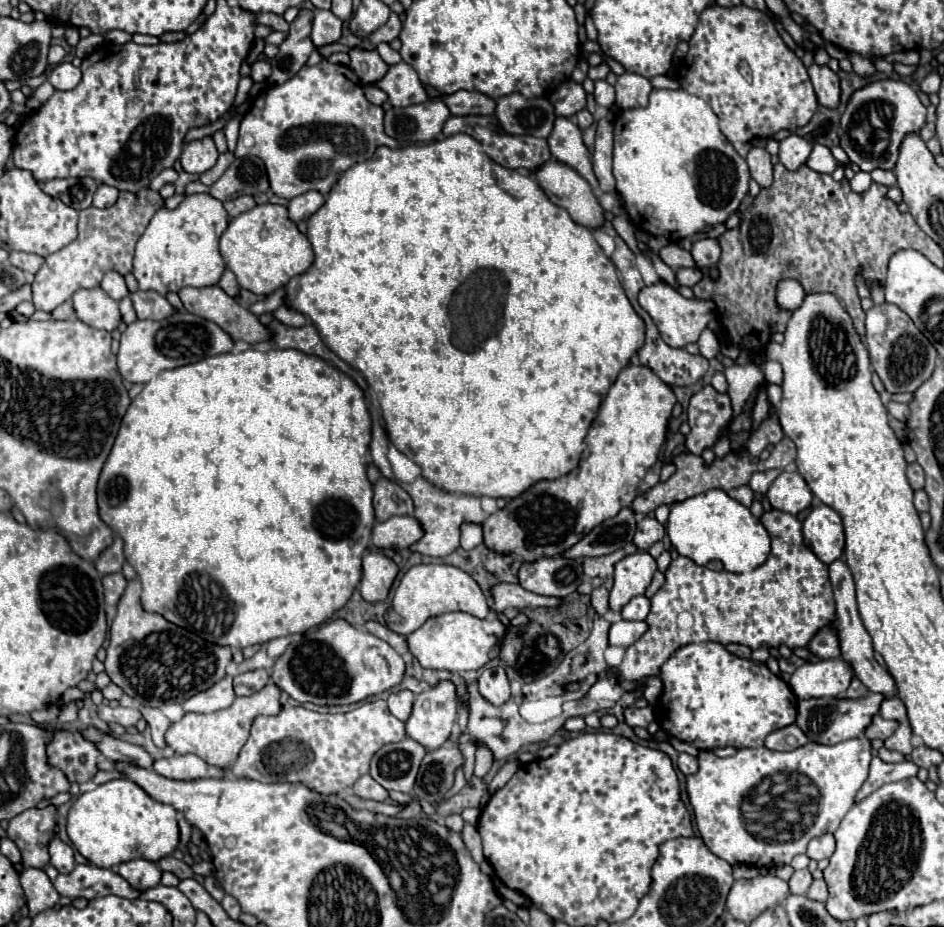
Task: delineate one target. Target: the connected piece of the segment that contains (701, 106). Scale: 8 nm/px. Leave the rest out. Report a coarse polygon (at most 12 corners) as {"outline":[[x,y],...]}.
{"outline":[[653,89],[615,119],[613,175],[637,229],[725,223],[749,169],[717,115]]}

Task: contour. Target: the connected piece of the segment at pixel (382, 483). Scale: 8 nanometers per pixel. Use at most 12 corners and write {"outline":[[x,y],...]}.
{"outline":[[395,481],[373,485],[375,519],[413,515],[411,497]]}

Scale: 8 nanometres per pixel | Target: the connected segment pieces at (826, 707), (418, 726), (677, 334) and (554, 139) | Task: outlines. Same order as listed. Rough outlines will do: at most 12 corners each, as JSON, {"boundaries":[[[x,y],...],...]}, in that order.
{"boundaries":[[[881,693],[797,703],[795,725],[813,743],[859,737]],[[451,681],[425,689],[405,723],[427,751],[439,749],[457,719]],[[661,279],[639,291],[669,347],[695,343],[717,317],[711,299],[685,299]],[[557,117],[547,137],[551,155],[573,167],[595,191],[599,183],[581,129]]]}

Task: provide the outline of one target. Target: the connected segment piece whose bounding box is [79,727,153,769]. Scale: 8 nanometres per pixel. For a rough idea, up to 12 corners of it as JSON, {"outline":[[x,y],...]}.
{"outline":[[95,727],[79,729],[111,761],[147,769],[153,757],[143,747]]}

